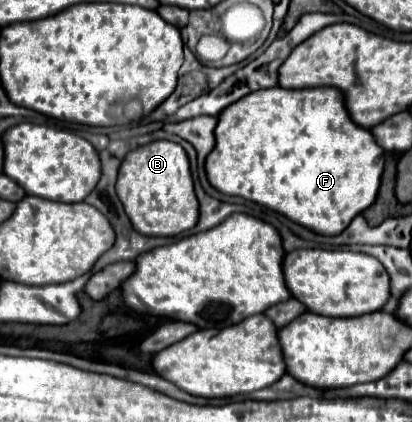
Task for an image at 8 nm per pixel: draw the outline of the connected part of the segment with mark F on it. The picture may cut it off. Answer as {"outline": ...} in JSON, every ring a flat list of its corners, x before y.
{"outline":[[275,86,275,88,267,88,267,90,259,90,259,92,253,92,249,94,247,98,241,98,237,102,233,102,233,106,227,106,221,114,219,114,219,124,215,128,215,148,211,150,209,158,205,160,205,170,207,170,207,178,211,182,213,188,217,188,219,192,223,194,229,194,229,196,241,196,245,200,253,200,261,206,267,206,287,218,291,218,293,222,317,232,317,234,325,234,325,236,335,236,335,234,341,234,349,222,361,214,363,210,367,210,373,202,375,202,375,196,377,196,377,190,379,190,379,180,381,180,381,174,383,174,383,150,381,146,377,144,377,140,373,138,371,130,367,128,361,128,357,126,347,108,345,108,345,96,341,96,339,90,335,88,303,88,303,90,287,90,287,88,281,88,281,86]]}

